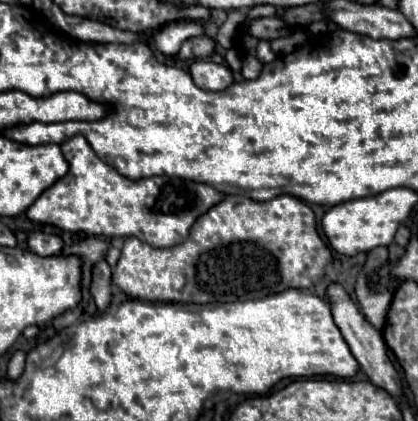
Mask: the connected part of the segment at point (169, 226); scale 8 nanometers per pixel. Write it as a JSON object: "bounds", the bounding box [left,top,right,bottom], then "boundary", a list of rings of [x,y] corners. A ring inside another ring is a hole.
{"bounds":[27,135,225,247],"boundary":[[[83,135],[61,143],[69,161],[69,173],[51,185],[29,209],[27,217],[49,223],[71,233],[91,233],[101,237],[137,237],[153,247],[173,247],[185,241],[197,217],[203,217],[225,195],[211,185],[181,177],[127,179],[115,167],[101,161]]]}

